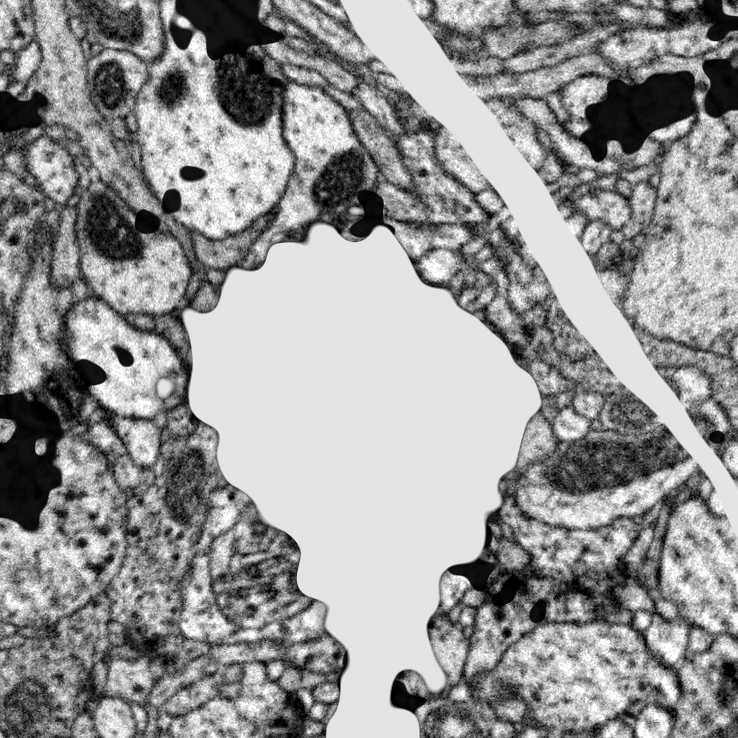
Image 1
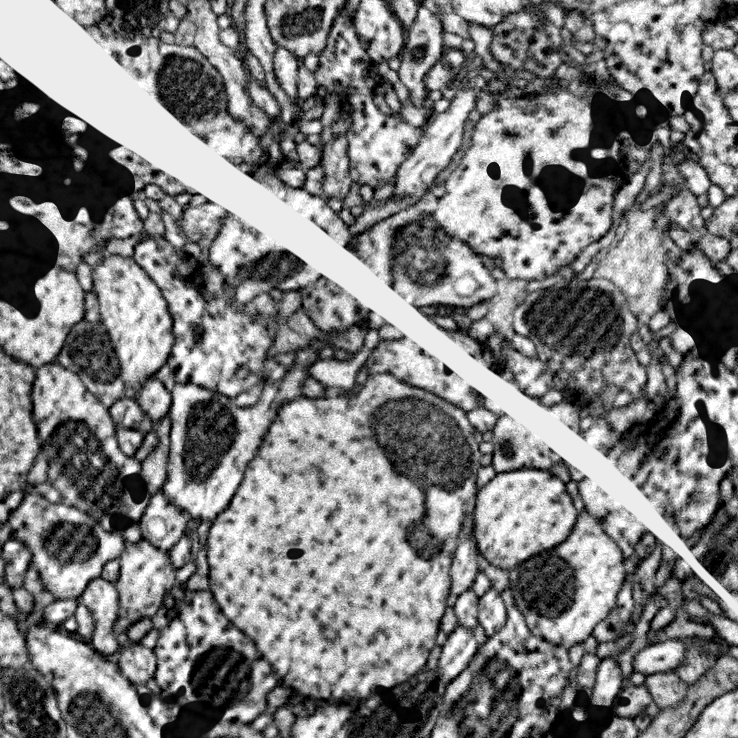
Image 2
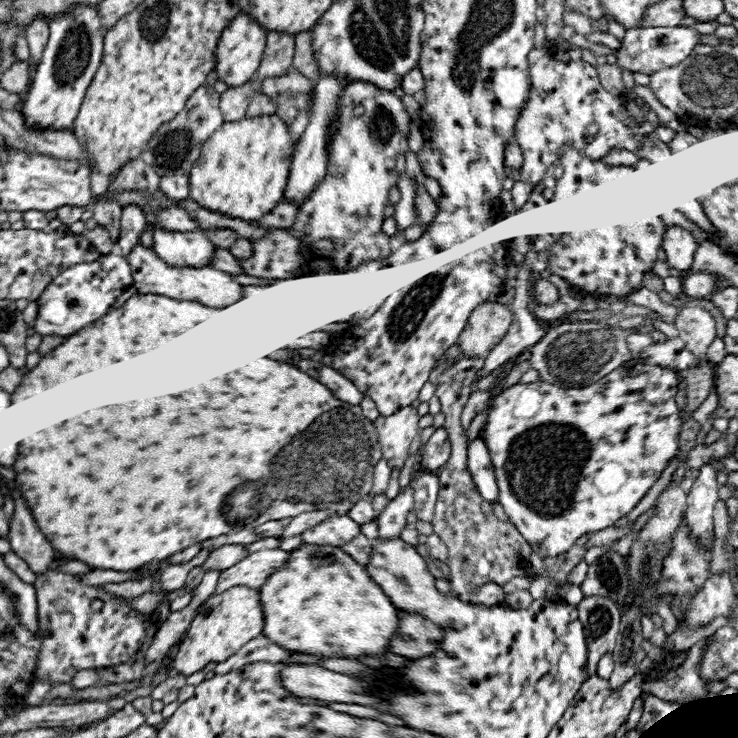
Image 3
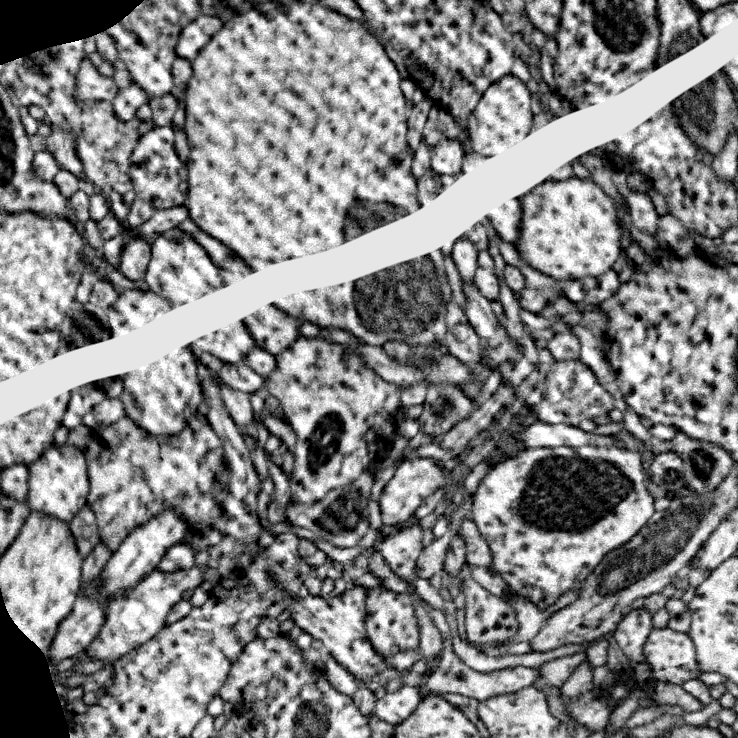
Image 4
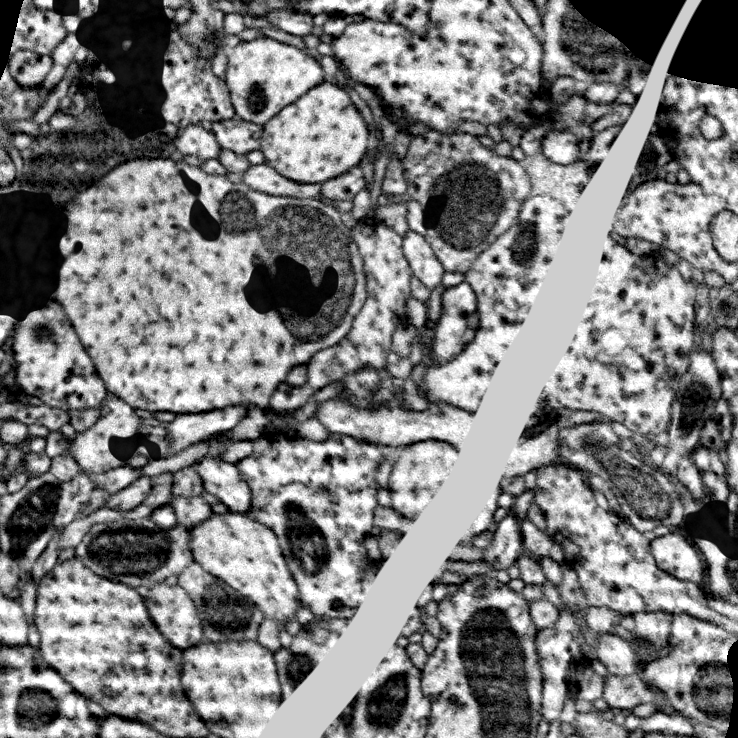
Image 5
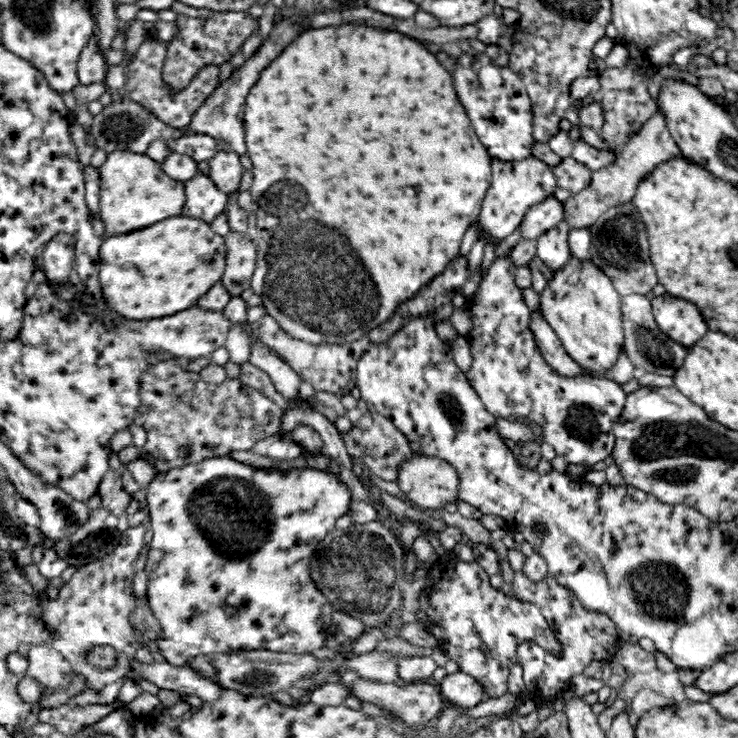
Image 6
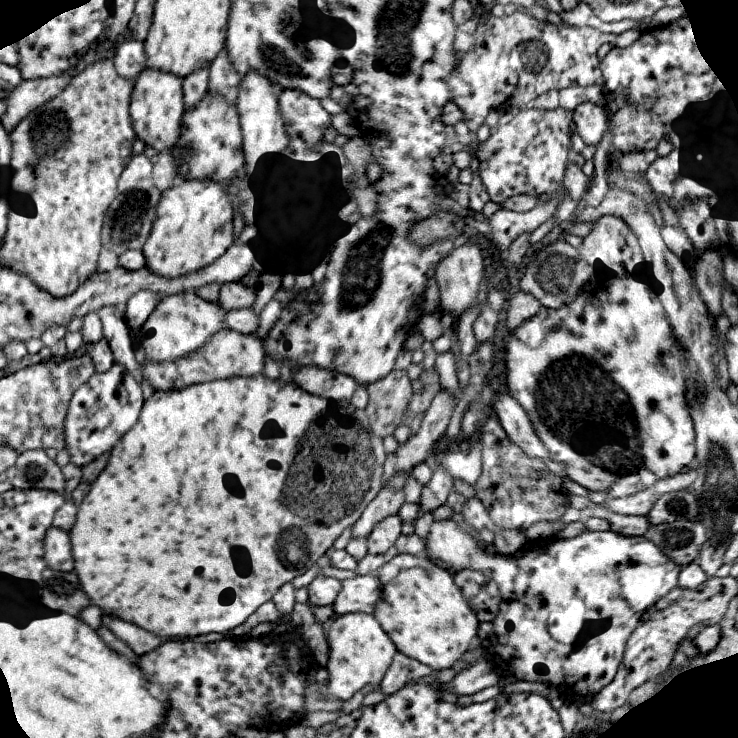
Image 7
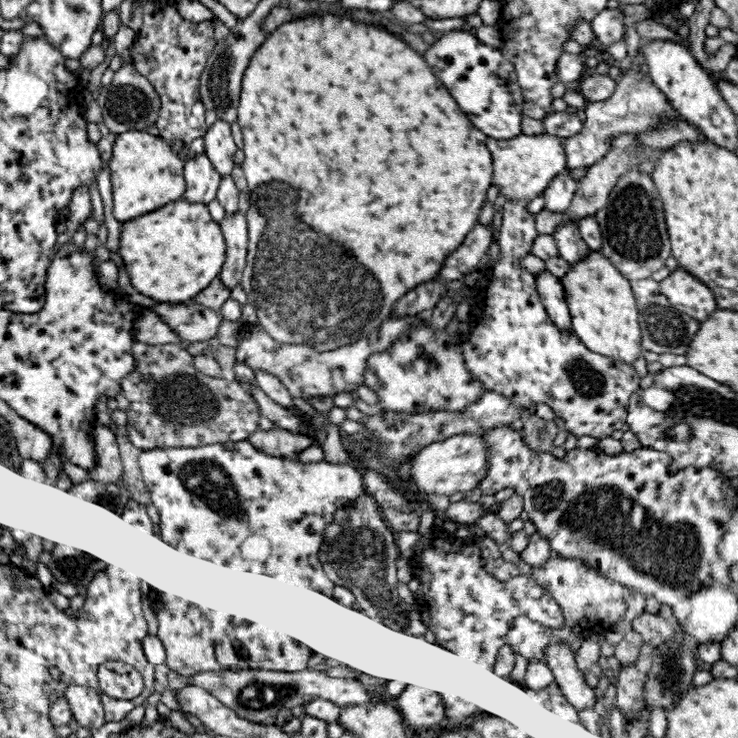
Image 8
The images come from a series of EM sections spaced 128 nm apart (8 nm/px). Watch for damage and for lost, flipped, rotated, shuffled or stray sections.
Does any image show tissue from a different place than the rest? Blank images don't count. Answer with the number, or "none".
1

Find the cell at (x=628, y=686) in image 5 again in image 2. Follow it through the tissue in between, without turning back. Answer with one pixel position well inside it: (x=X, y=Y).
(x=298, y=14)

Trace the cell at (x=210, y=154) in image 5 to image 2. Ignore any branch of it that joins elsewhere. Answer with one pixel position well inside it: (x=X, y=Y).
(x=456, y=651)

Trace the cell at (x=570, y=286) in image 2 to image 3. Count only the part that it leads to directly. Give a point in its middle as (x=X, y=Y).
(x=479, y=544)

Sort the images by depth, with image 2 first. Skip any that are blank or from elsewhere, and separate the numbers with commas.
2, 5, 8, 6, 3, 7, 4

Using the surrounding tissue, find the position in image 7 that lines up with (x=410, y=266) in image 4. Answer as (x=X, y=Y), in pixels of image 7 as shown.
(x=326, y=494)

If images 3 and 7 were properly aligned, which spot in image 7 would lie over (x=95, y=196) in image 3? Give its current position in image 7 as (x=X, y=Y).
(x=65, y=308)

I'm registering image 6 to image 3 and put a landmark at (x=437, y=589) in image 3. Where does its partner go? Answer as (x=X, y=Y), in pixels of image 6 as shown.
(x=166, y=359)

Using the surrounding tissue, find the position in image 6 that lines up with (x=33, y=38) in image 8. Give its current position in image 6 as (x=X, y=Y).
(x=17, y=65)

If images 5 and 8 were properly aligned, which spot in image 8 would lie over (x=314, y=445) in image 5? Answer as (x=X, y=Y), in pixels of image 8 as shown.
(x=478, y=341)

